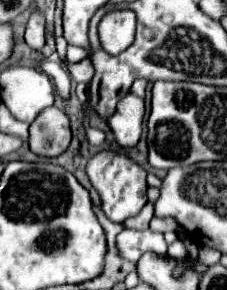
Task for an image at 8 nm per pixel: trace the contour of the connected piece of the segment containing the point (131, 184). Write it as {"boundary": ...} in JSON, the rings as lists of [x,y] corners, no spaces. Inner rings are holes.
{"boundary":[[[102,151],[96,153],[88,165],[86,165],[86,173],[92,181],[92,185],[96,187],[96,191],[100,193],[102,199],[102,211],[106,213],[106,217],[114,223],[122,223],[124,219],[136,215],[144,205],[146,205],[146,171],[134,163],[132,159],[112,153],[112,151]]]}

